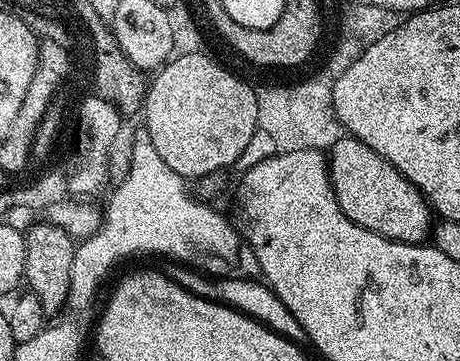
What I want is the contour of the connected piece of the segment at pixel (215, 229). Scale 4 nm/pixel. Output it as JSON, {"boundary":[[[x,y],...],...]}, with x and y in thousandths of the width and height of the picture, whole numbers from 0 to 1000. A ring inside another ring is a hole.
{"boundary":[[[302,360],[285,410],[285,468],[276,490],[243,537],[215,632],[187,657],[159,704],[150,834],[157,856],[193,850],[241,740],[300,698],[348,698],[354,709],[383,709],[389,726],[407,726],[413,709],[435,704],[478,706],[498,723],[513,717],[520,676],[524,687],[522,634],[504,612],[502,623],[472,579],[457,576],[448,551],[422,554],[407,510],[400,490],[359,460],[350,427],[333,416],[324,371]]]}

